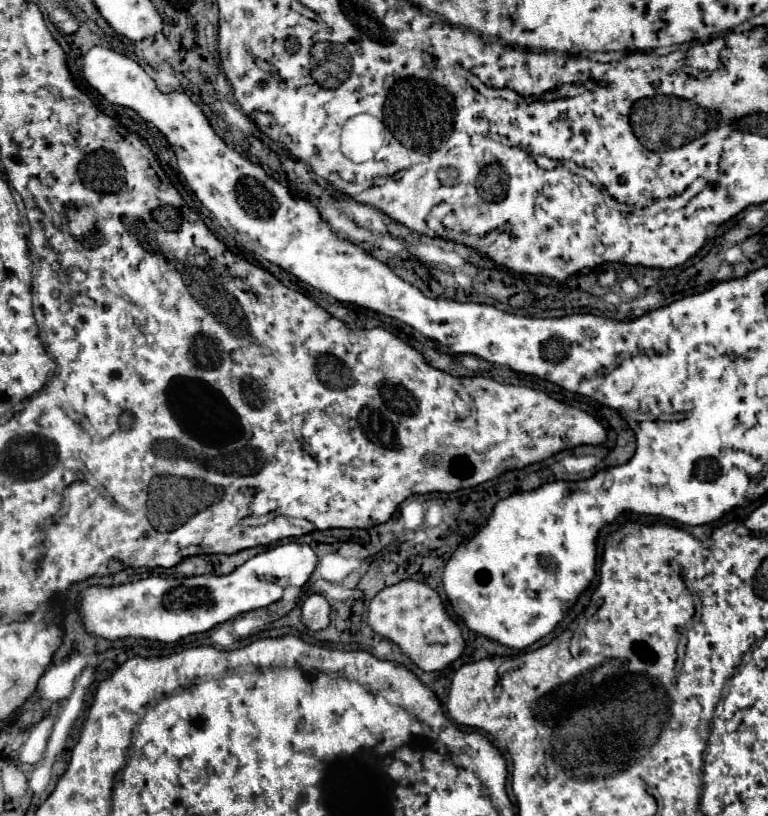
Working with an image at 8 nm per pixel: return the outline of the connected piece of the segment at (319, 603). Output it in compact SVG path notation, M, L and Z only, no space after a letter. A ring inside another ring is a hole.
M310 595L302 603L302 621L306 629L320 631L326 629L330 623L330 605L322 595Z

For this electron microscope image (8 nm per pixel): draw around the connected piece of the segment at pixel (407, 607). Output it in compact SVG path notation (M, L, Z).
M400 581L392 587L382 589L368 605L368 625L380 637L390 639L399 646L420 669L426 672L440 671L448 667L464 651L464 639L457 622L447 613L440 595L420 581Z

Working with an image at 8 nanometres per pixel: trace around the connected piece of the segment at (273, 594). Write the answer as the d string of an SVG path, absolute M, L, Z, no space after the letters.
M282 543L276 545L264 553L258 553L238 569L234 569L228 575L200 575L200 577L184 577L184 579L171 579L156 574L152 574L146 579L134 581L134 583L124 583L124 585L92 585L88 587L76 605L76 613L82 617L82 627L102 639L116 641L116 639L150 639L150 641L160 641L160 643L174 643L182 637L194 635L194 633L204 633L212 629L214 625L220 625L224 621L234 619L240 613L252 611L252 609L262 609L268 607L270 603L278 601L282 597L282 591L290 585L302 587L310 575L316 569L316 553L310 549L310 545L304 543Z

